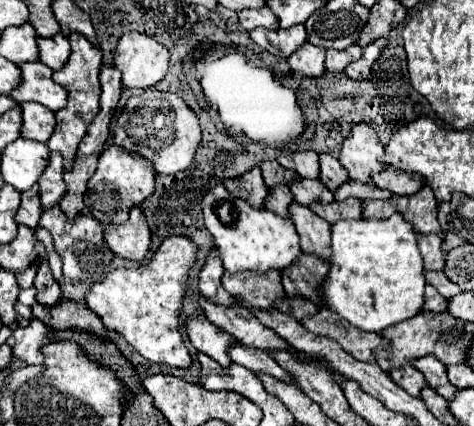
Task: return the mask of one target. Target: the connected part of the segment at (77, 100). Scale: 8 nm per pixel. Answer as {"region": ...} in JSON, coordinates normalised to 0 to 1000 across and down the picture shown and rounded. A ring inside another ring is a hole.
{"region":[[[156,77],[156,82],[143,82],[143,92],[152,106],[152,124],[148,124],[139,153],[110,176],[110,185],[143,214],[143,242],[135,256],[127,256],[118,265],[118,298],[114,298],[114,312],[101,331],[101,350],[122,354],[135,369],[135,397],[139,401],[148,401],[148,392],[152,392],[165,336],[181,317],[181,298],[194,289],[194,279],[207,265],[207,232],[211,232],[207,176],[211,176],[215,129],[219,129],[215,115],[207,106],[194,106],[190,96],[181,96],[177,82]]]}

